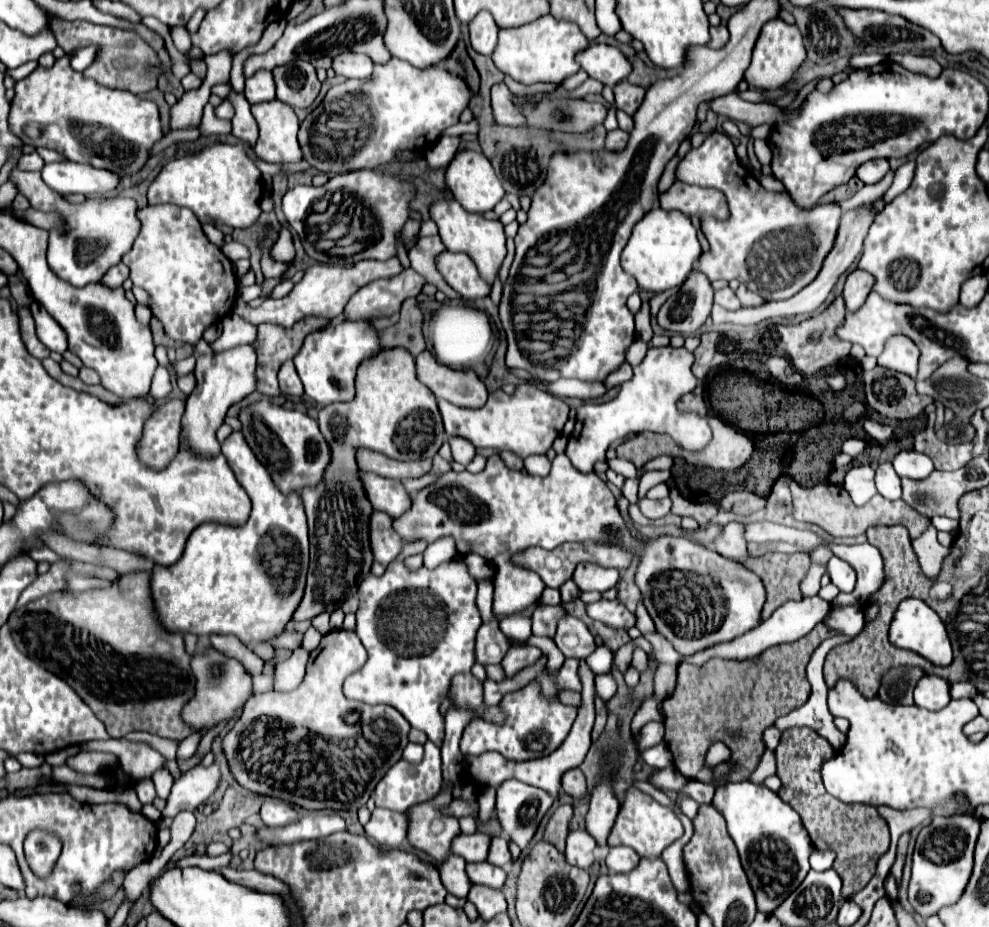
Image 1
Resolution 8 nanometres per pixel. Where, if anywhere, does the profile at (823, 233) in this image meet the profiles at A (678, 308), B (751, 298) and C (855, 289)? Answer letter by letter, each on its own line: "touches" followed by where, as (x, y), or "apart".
A: touches (702, 271)
B: touches (753, 290)
C: apart

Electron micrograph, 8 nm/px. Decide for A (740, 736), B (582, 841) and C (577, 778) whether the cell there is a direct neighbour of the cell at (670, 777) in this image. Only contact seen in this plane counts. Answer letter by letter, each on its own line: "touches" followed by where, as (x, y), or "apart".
A: touches (681, 774)
B: apart
C: apart

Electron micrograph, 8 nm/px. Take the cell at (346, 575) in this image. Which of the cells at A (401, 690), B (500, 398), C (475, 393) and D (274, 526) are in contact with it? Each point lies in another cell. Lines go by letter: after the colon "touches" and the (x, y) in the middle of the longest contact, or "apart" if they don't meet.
A: touches (360, 581)
B: touches (441, 417)
C: touches (421, 381)
D: touches (302, 595)

